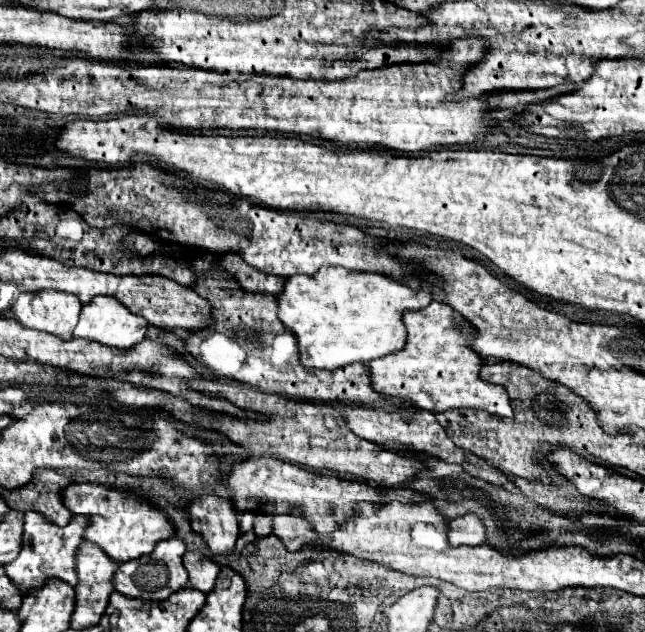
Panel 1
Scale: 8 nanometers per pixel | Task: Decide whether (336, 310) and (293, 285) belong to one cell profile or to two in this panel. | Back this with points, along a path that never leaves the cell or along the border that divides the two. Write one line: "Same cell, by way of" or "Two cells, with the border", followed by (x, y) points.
Same cell, by way of (297, 297)

